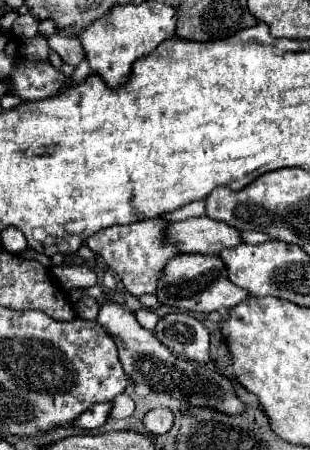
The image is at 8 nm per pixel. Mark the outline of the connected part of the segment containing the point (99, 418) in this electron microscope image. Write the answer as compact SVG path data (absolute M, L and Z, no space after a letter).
M99 403L99 405L91 407L91 411L85 411L83 415L79 415L79 419L75 419L75 425L83 427L83 429L101 427L101 425L105 425L105 421L109 417L109 409L111 409L111 403Z

